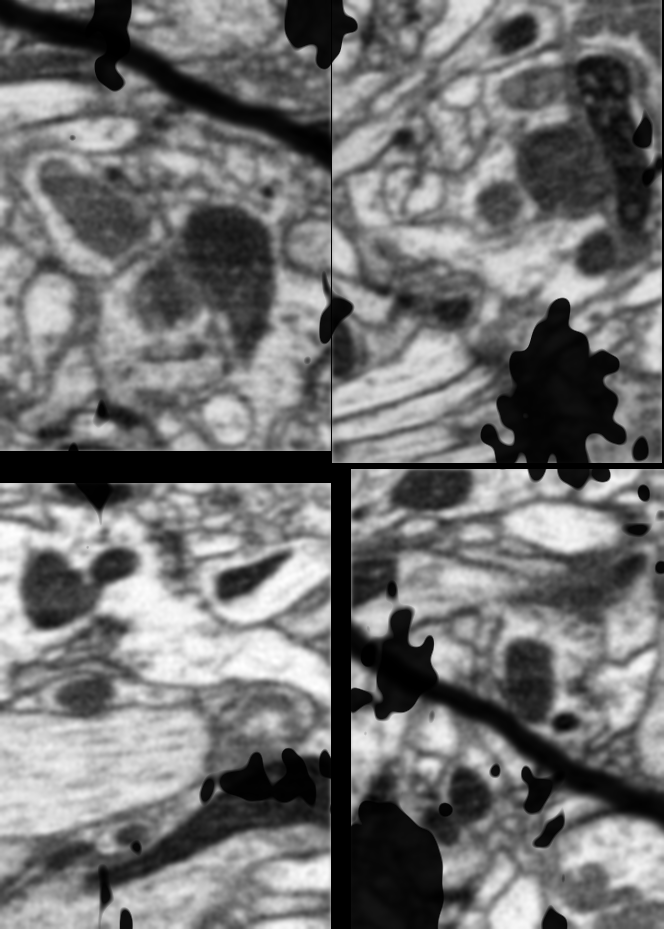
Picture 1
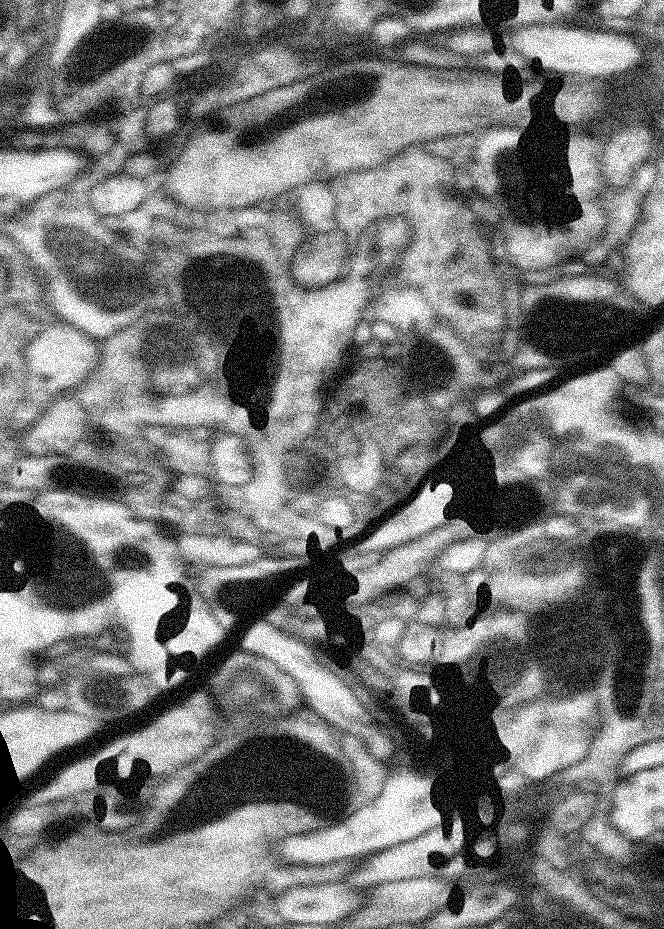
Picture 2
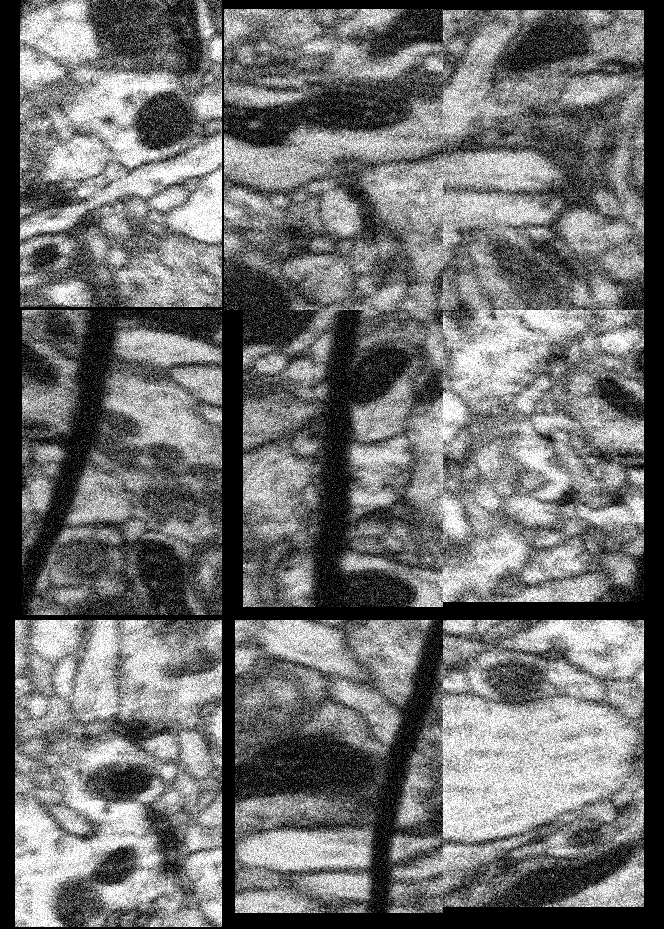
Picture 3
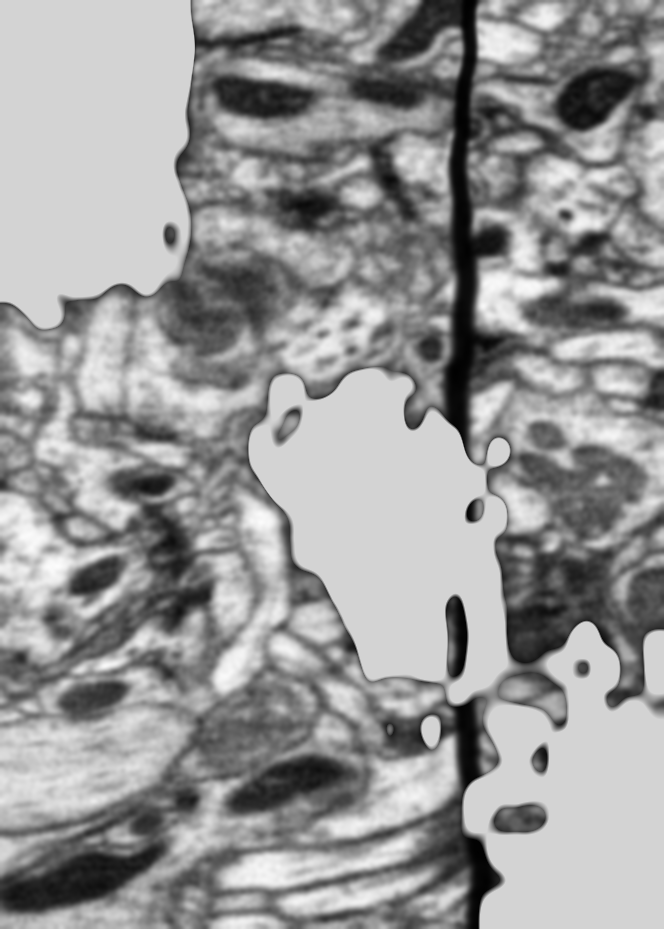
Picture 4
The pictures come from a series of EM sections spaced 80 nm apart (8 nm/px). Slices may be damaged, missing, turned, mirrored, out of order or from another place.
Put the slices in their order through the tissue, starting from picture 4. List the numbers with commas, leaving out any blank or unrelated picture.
4, 3, 1, 2

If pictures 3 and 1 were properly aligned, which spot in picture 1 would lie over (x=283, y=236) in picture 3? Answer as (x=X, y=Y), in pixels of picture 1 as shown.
(x=283, y=192)

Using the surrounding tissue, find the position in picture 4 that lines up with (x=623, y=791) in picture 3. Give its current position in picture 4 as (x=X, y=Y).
(x=183, y=780)

